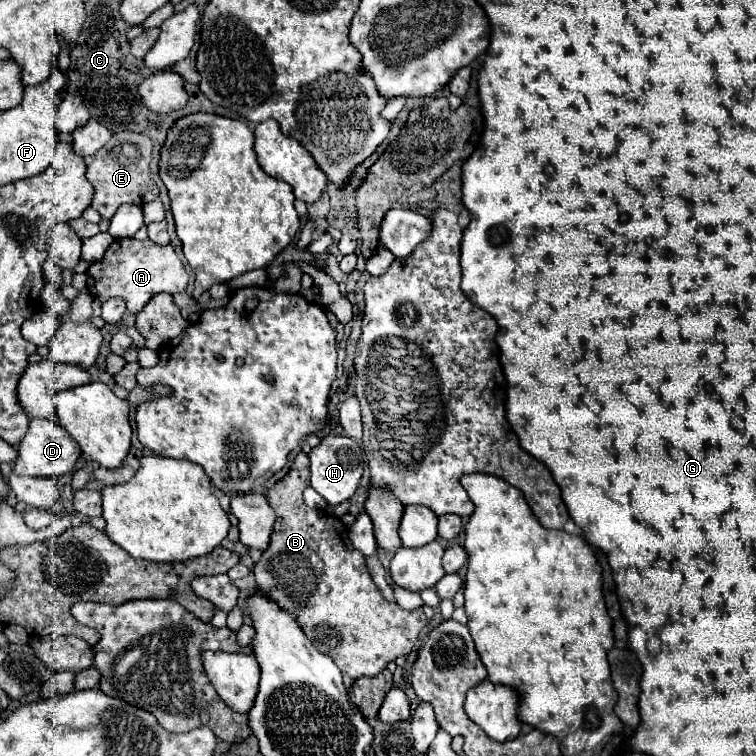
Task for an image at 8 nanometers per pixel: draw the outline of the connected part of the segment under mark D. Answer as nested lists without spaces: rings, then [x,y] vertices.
[[[32,419],[28,433],[18,445],[18,459],[14,463],[14,473],[16,475],[30,475],[30,477],[62,477],[70,471],[74,471],[76,461],[80,457],[80,445],[68,435],[68,431],[52,421],[44,419]]]

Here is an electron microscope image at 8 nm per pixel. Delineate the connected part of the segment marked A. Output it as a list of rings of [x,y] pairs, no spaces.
[[[116,239],[102,259],[94,261],[88,271],[88,291],[94,299],[100,303],[112,299],[112,297],[122,297],[126,301],[128,313],[138,313],[142,307],[156,295],[156,293],[168,293],[176,295],[186,291],[188,287],[188,273],[178,259],[176,251],[172,245],[156,247],[150,239],[138,241],[138,239]]]

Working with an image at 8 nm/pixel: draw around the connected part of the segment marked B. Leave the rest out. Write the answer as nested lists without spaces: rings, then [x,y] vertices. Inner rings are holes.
[[[300,451],[290,471],[266,491],[266,499],[276,513],[276,523],[270,535],[270,547],[262,553],[262,589],[266,589],[266,597],[276,601],[278,607],[296,615],[300,629],[308,631],[308,639],[314,647],[332,657],[344,675],[350,675],[352,679],[362,675],[374,677],[382,673],[390,661],[412,651],[418,633],[428,625],[428,619],[422,609],[406,611],[396,603],[386,601],[366,569],[364,555],[360,555],[360,551],[352,553],[352,543],[340,519],[304,505],[302,493],[310,485],[308,465],[308,455]]]

